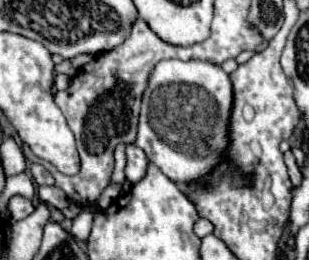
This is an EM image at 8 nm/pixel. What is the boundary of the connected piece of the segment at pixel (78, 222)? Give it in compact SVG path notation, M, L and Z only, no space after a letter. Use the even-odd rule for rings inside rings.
M81 210L81 212L75 216L71 234L73 234L79 242L85 242L85 240L89 238L91 224L93 224L93 216L95 216L95 212L89 212L89 210Z

